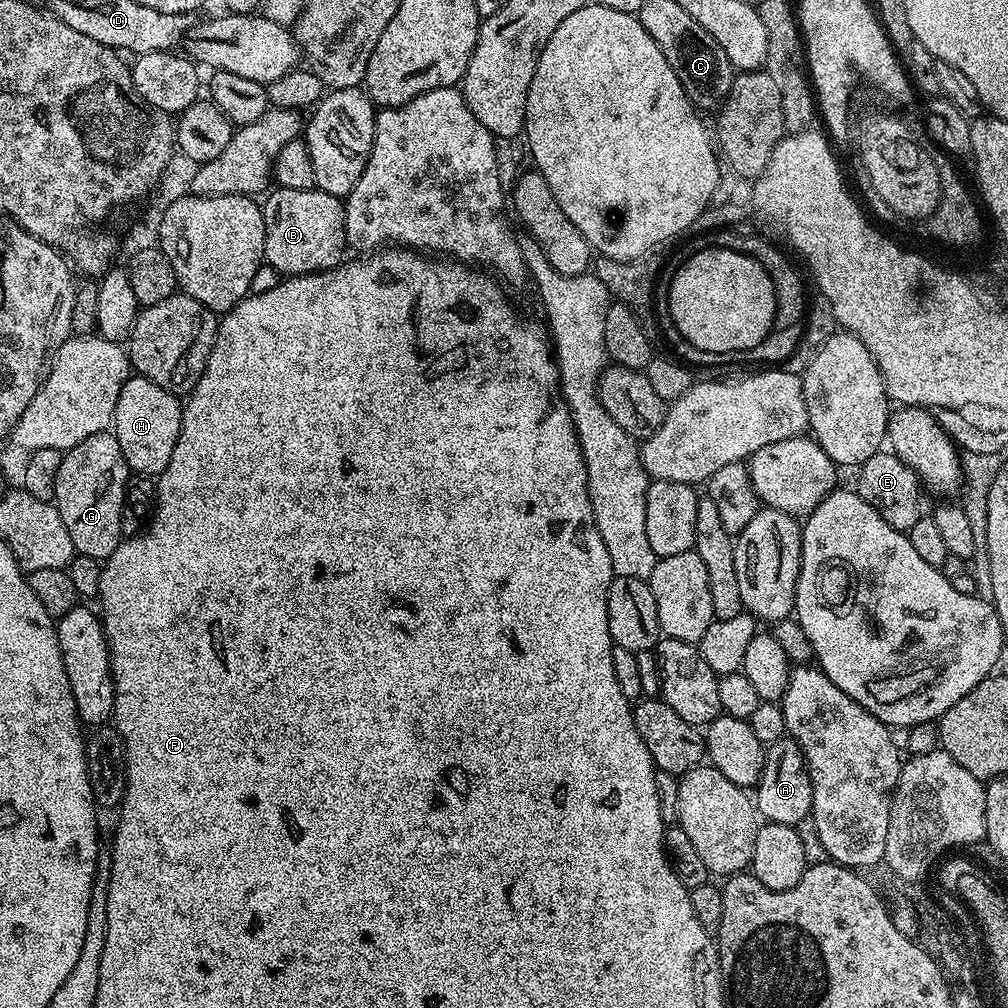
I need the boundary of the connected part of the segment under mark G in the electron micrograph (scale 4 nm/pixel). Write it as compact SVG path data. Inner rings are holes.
M111 431L94 434L64 453L62 466L58 466L54 503L79 555L103 562L114 554L122 539L122 506L129 483L128 463Z

